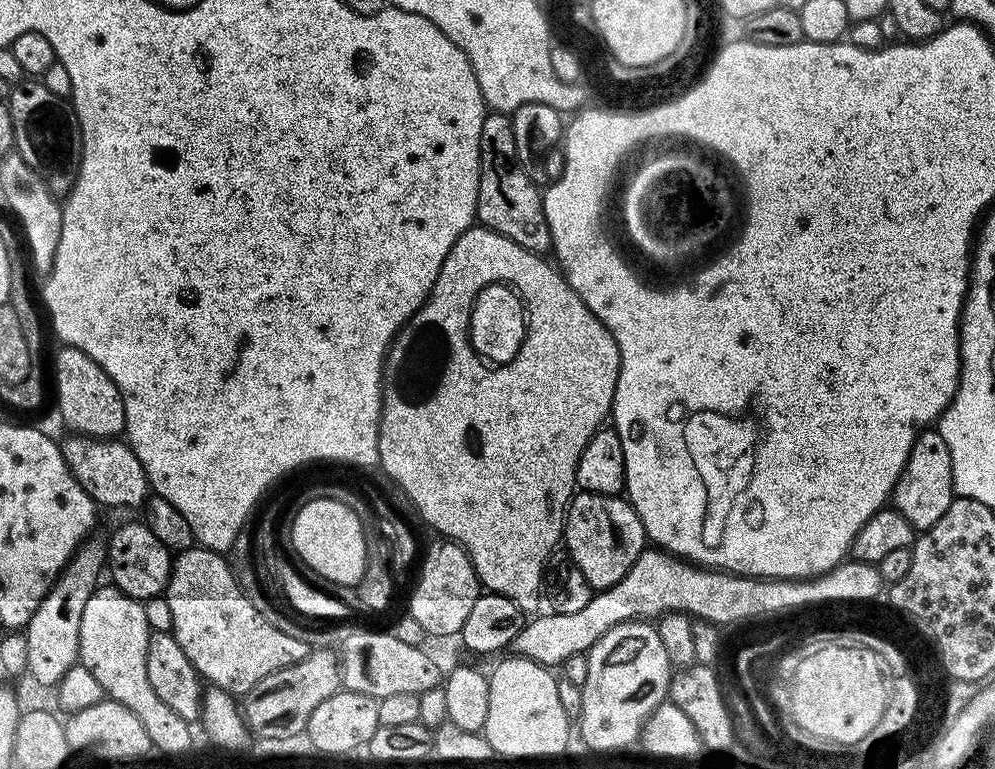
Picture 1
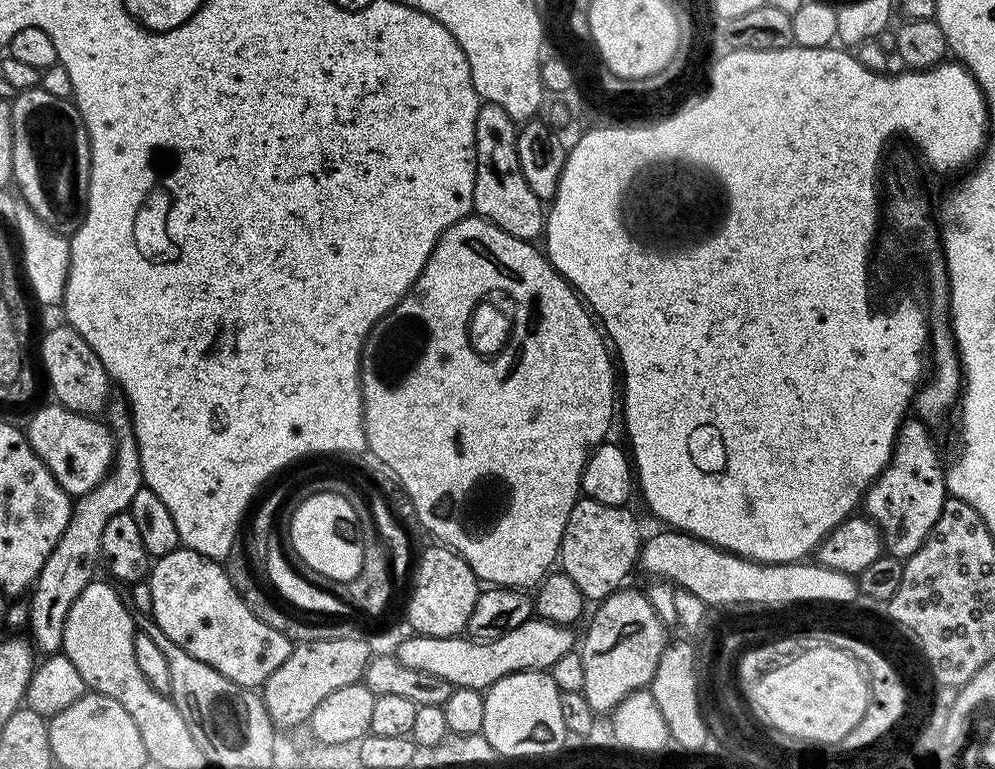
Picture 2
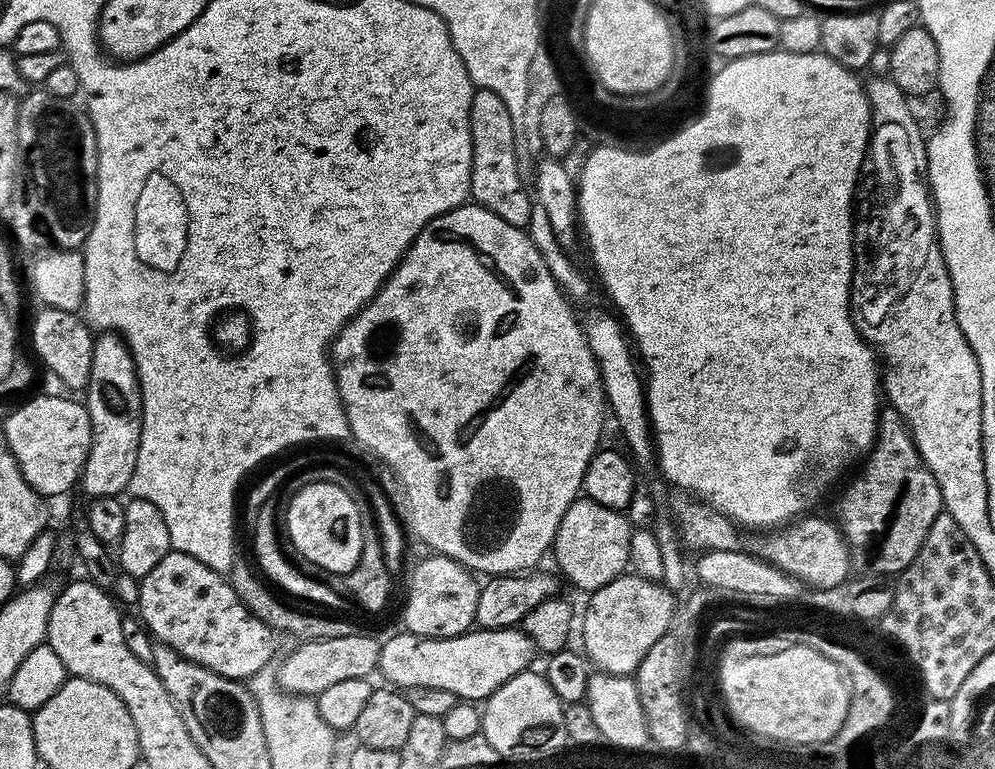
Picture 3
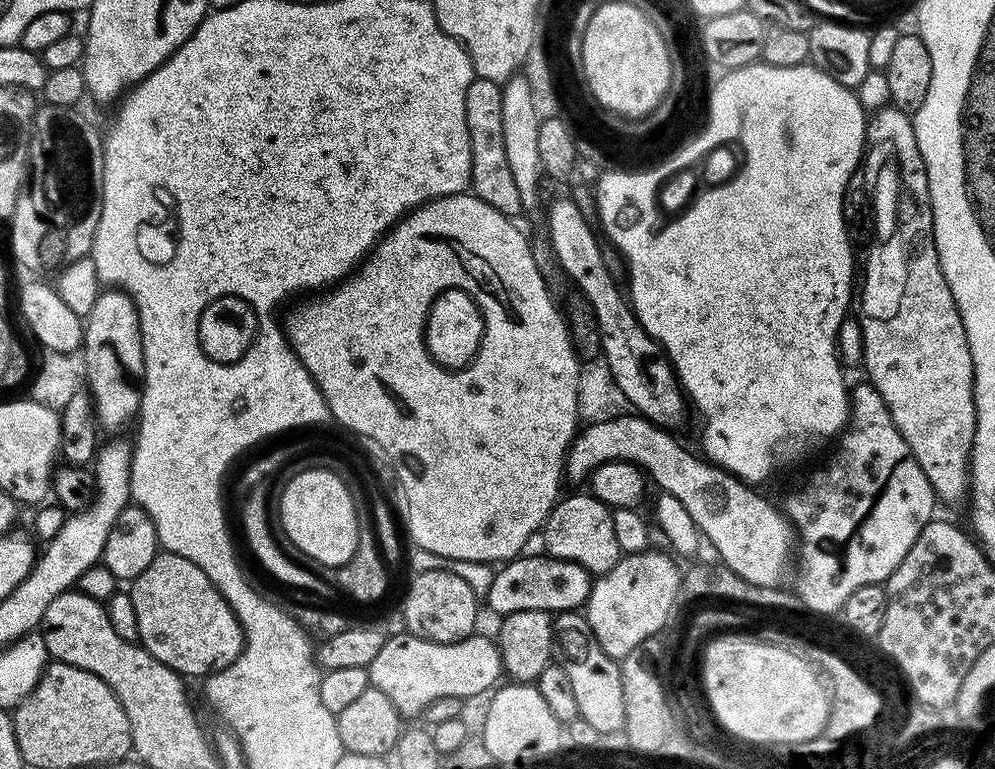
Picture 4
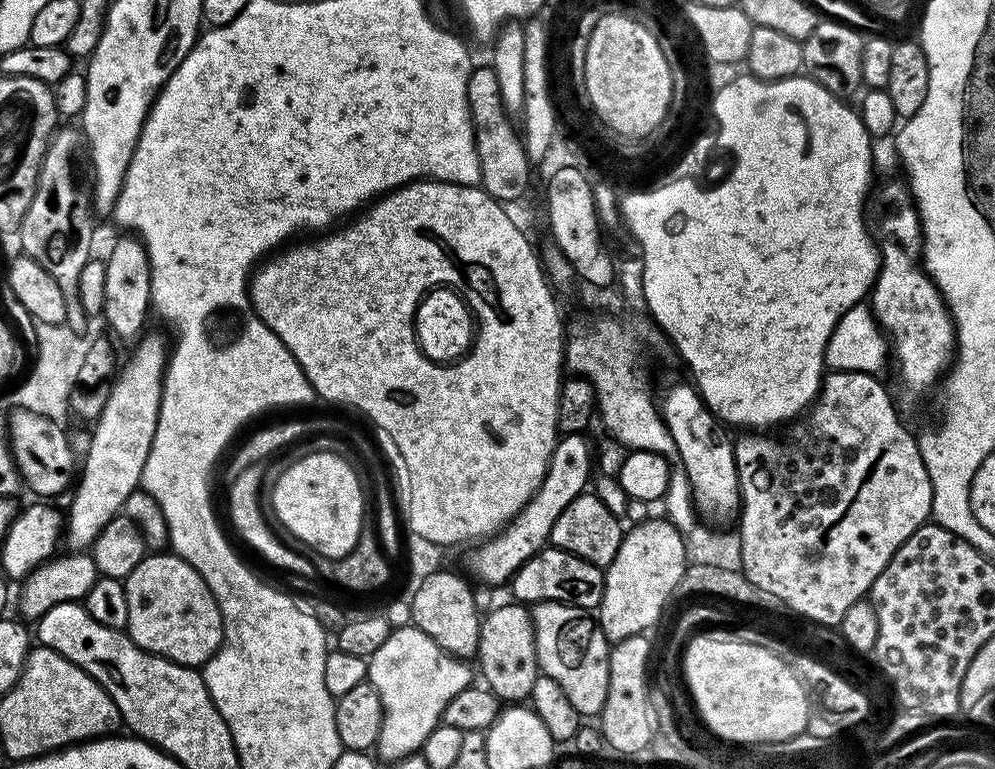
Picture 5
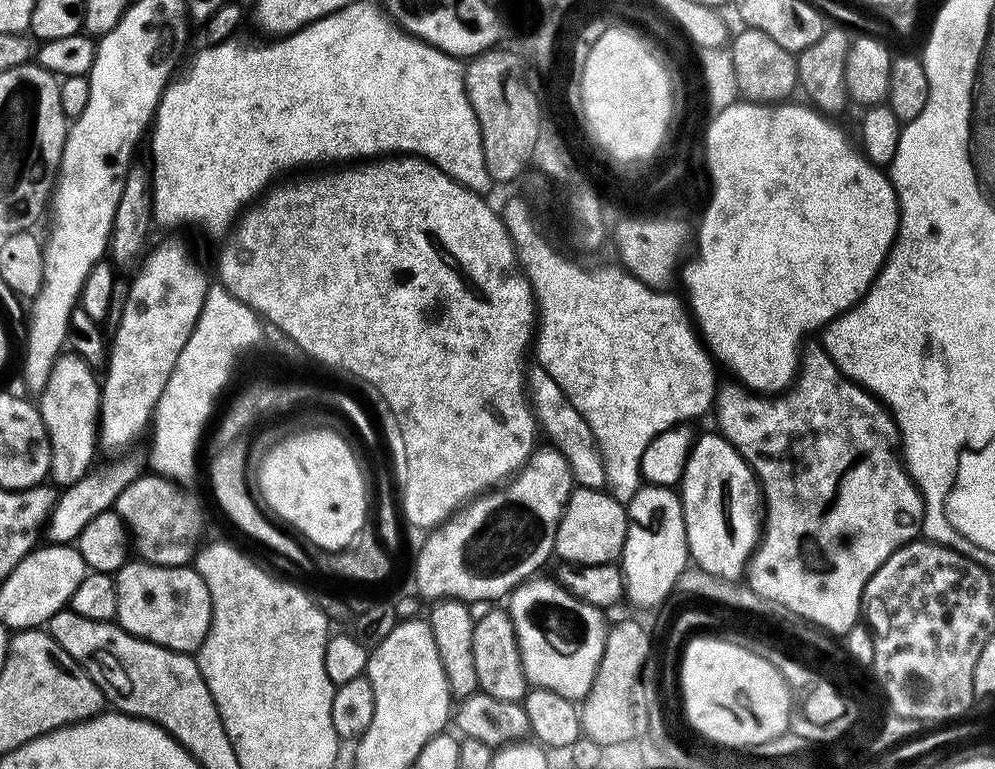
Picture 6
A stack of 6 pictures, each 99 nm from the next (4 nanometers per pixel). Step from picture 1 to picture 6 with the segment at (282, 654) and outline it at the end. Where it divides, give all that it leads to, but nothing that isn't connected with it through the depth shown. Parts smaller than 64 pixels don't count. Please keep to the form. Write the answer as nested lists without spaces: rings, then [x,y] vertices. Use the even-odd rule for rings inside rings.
[[[132,558],[114,573],[114,579],[118,590],[115,623],[132,636],[175,652],[195,654],[200,651],[212,628],[212,603],[210,590],[206,590],[206,582],[195,567],[171,568]]]

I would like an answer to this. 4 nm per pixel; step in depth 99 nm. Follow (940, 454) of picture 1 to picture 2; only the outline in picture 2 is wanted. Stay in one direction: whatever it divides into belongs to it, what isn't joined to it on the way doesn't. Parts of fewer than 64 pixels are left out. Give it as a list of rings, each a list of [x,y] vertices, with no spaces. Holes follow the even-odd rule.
[[[919,418],[905,419],[896,435],[896,447],[892,449],[892,461],[865,492],[863,511],[868,519],[878,525],[887,555],[899,558],[913,556],[930,534],[946,499],[946,472],[940,469],[936,457],[936,444],[928,433],[925,421]]]

